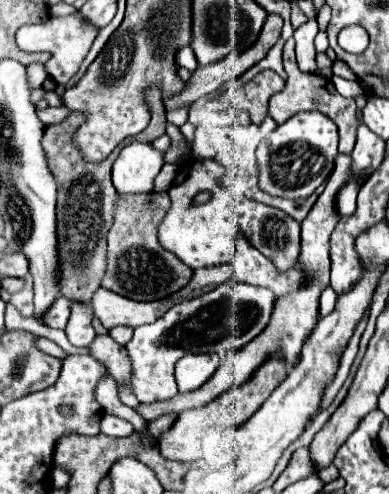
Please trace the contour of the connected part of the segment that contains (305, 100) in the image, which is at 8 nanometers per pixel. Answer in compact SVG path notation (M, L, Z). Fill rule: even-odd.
M294 38L286 40L284 44L284 52L282 52L282 58L284 58L284 70L288 74L288 80L286 80L286 88L278 94L274 94L270 98L270 116L282 124L286 122L290 116L302 112L302 110L318 110L322 114L326 114L328 118L334 120L334 124L338 126L338 132L340 132L340 142L338 142L338 152L340 154L350 154L352 148L354 148L354 142L356 142L356 130L358 130L358 108L356 108L356 102L352 98L344 98L336 92L334 84L324 78L324 76L318 76L318 74L306 74L306 72L300 72L298 64L296 64L296 54L294 54Z

